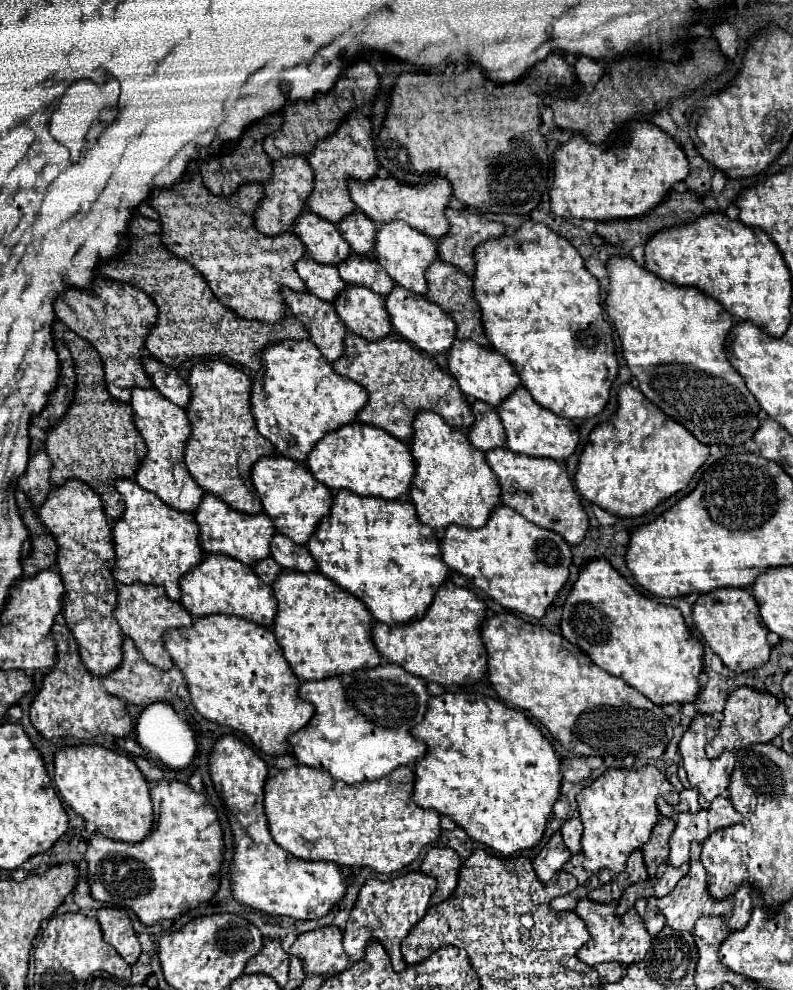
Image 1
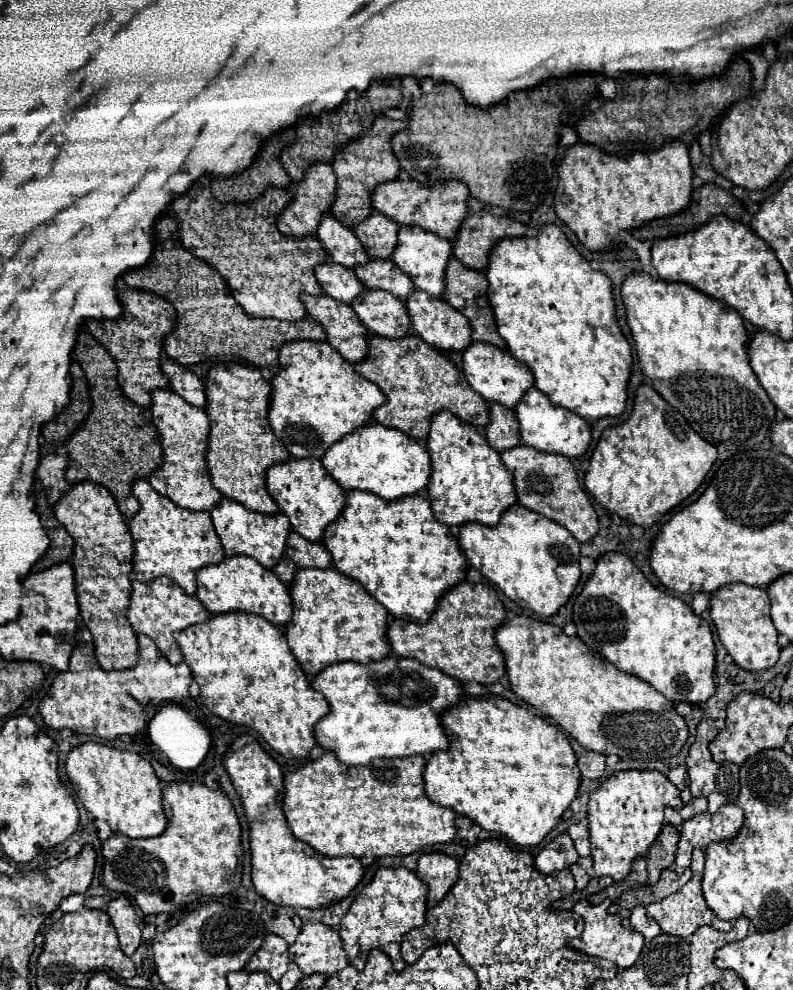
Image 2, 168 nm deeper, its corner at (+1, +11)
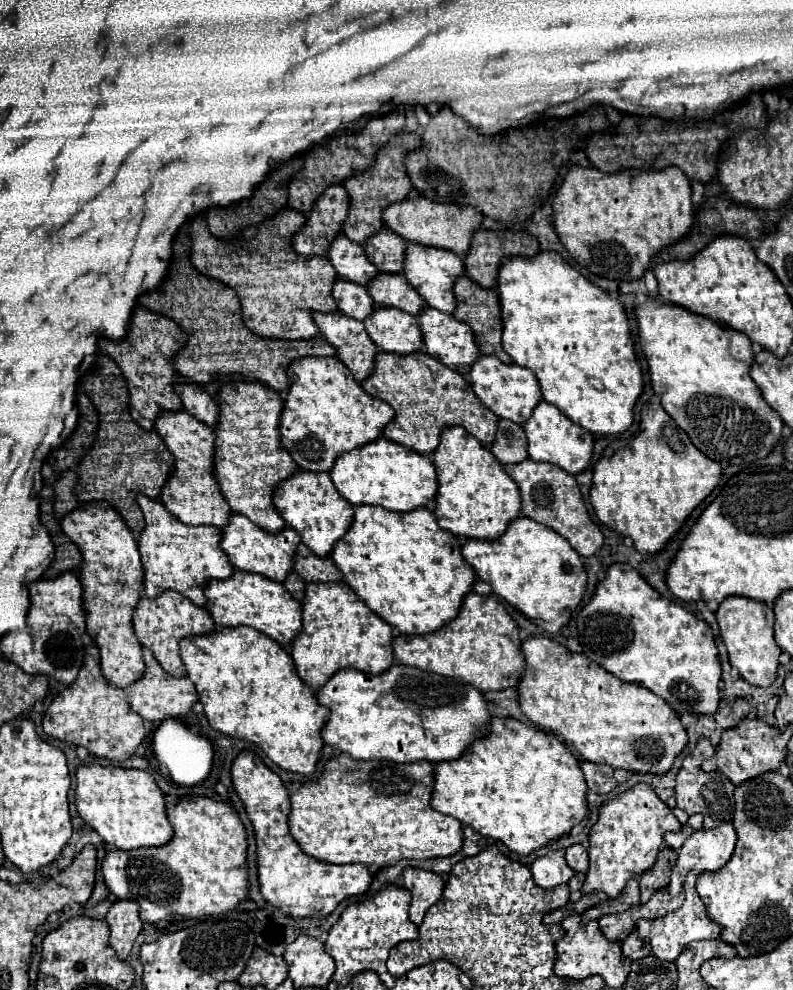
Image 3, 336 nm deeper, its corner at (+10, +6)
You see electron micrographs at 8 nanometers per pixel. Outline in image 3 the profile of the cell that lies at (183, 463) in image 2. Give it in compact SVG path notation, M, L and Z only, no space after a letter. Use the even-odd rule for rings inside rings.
M185 409L161 411L155 421L155 431L163 437L167 449L173 453L175 463L167 483L161 487L159 501L185 525L215 525L225 527L231 515L219 485L213 477L213 427L197 421Z

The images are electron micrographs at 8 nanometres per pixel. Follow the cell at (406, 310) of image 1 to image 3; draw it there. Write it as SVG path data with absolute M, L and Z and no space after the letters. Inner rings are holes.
M425 307L417 319L425 351L439 359L443 365L455 369L459 365L471 365L479 357L479 349L473 341L473 331L453 315Z

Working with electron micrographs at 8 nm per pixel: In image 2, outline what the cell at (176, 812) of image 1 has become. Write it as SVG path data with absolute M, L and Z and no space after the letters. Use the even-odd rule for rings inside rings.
M174 782L164 788L164 808L168 828L164 834L146 840L132 840L122 834L112 834L102 844L104 854L104 884L108 890L116 890L136 900L144 914L174 912L202 896L224 896L240 886L238 858L244 854L242 828L234 812L230 798L220 790L210 790L198 782Z

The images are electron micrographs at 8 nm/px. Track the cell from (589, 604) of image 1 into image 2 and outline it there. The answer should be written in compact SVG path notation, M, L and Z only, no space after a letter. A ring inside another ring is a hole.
M608 552L596 560L596 570L584 584L584 590L574 602L574 624L578 628L578 638L596 652L598 656L612 662L618 670L642 678L652 684L670 702L680 704L700 704L706 702L716 692L714 668L716 668L716 646L712 638L710 624L696 616L688 604L680 598L658 590L644 578L640 568L626 556L618 552Z

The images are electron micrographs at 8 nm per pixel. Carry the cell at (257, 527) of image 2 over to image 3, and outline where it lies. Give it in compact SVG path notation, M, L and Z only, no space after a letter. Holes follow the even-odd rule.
M231 513L229 523L221 529L221 543L219 545L235 569L259 573L271 581L281 583L281 581L285 581L289 571L293 569L293 553L295 553L295 547L299 545L299 541L301 541L299 535L291 527L285 527L277 533L269 533L269 531L259 529L245 515Z

